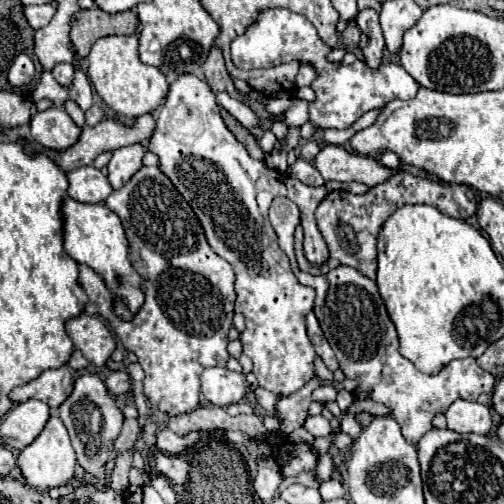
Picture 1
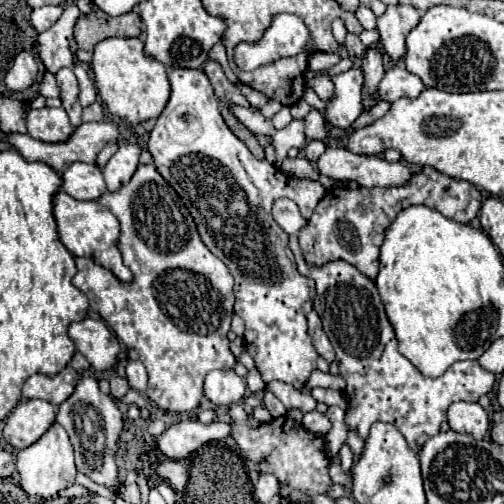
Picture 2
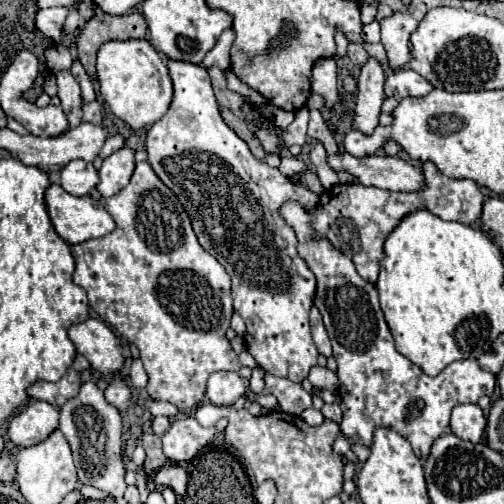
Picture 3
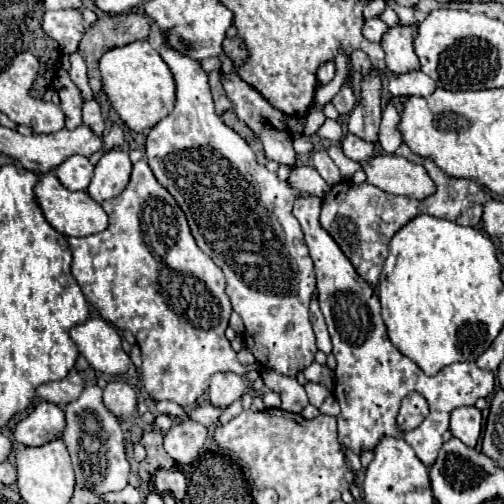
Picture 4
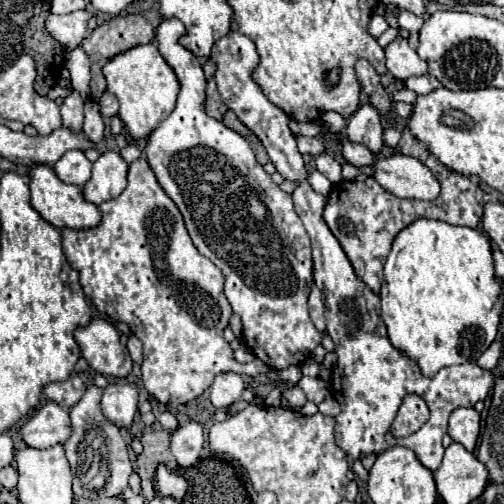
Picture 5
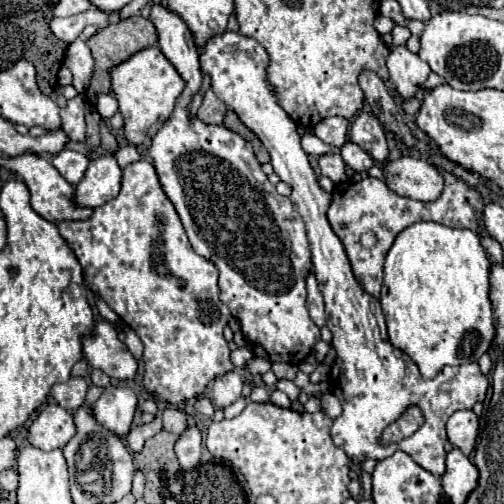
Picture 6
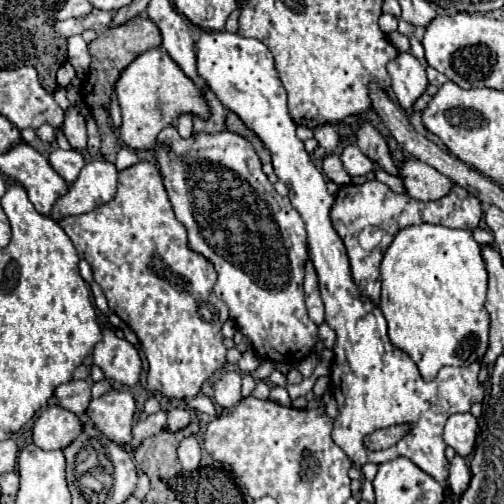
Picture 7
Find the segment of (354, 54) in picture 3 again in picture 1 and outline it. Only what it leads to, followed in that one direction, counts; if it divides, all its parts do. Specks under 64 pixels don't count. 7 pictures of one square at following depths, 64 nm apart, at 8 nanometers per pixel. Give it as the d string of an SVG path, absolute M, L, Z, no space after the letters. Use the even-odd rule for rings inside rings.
M348 24L346 28L344 28L344 32L340 34L342 38L342 44L344 46L348 46L348 48L354 48L354 46L358 46L358 40L360 40L360 28L358 26L352 26L352 24Z

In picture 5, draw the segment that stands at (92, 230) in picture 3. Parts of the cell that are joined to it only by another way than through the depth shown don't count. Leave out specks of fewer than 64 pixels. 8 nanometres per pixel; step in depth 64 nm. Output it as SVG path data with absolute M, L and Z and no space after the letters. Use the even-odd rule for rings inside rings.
M34 166L28 170L28 176L30 176L30 190L32 190L32 206L34 210L38 210L38 214L50 222L52 226L56 228L96 228L96 224L100 224L100 210L96 204L88 202L82 194L82 188L80 186L70 186L70 184L64 184L54 168L50 166Z

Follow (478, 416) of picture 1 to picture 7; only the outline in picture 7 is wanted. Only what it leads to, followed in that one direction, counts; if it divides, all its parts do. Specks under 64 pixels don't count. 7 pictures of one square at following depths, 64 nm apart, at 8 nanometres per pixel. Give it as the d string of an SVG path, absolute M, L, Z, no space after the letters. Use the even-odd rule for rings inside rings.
M466 412L466 414L454 414L448 418L444 426L444 442L456 450L460 456L470 456L476 444L476 432L478 432L478 422L476 418Z

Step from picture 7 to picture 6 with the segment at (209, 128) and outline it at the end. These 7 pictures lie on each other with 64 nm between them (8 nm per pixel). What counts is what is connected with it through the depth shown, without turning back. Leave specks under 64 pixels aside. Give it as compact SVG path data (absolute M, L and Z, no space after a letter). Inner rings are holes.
M208 88L204 94L204 100L202 100L202 106L198 108L196 114L208 124L222 124L224 114L226 114L226 104L222 100L218 100L218 96L214 94L212 88Z

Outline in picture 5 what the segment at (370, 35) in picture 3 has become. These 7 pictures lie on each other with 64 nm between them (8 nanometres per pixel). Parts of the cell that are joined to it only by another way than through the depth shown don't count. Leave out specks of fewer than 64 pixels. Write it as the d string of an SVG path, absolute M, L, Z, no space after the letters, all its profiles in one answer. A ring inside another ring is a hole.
M372 16L370 24L368 24L368 32L374 36L374 38L380 38L380 34L384 34L388 30L388 24L384 20L384 16Z

